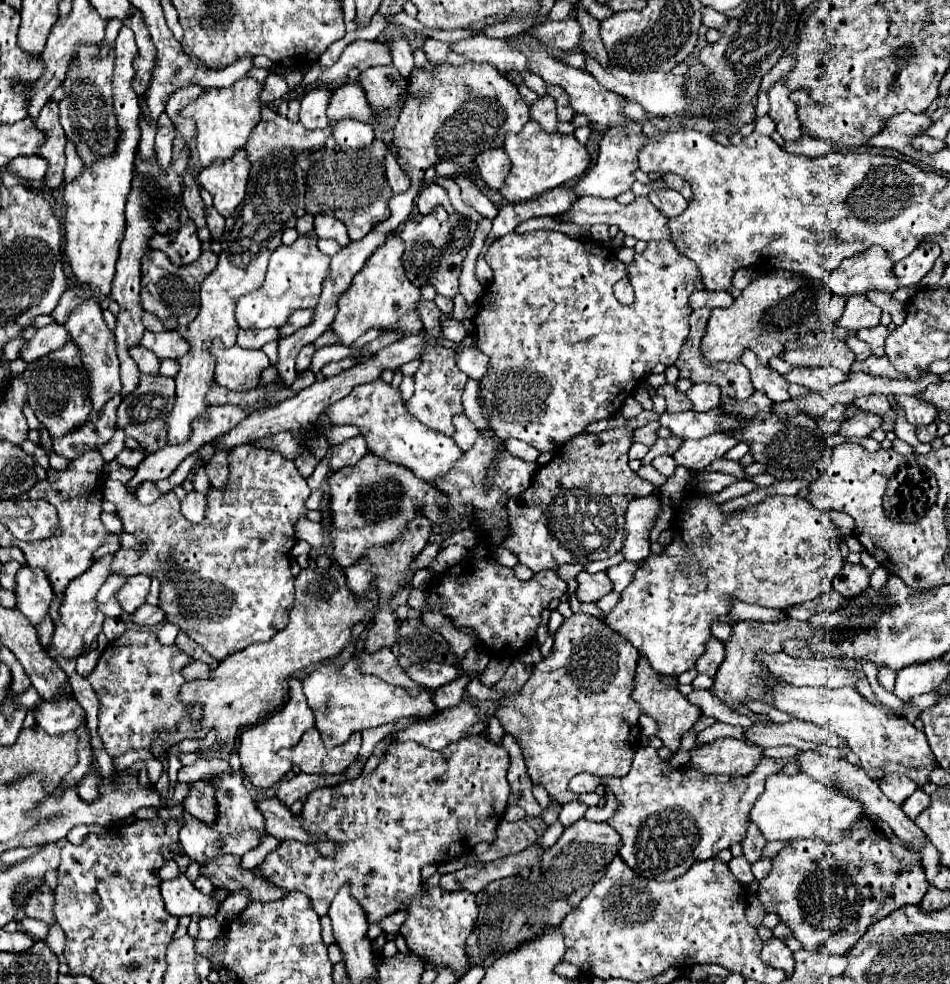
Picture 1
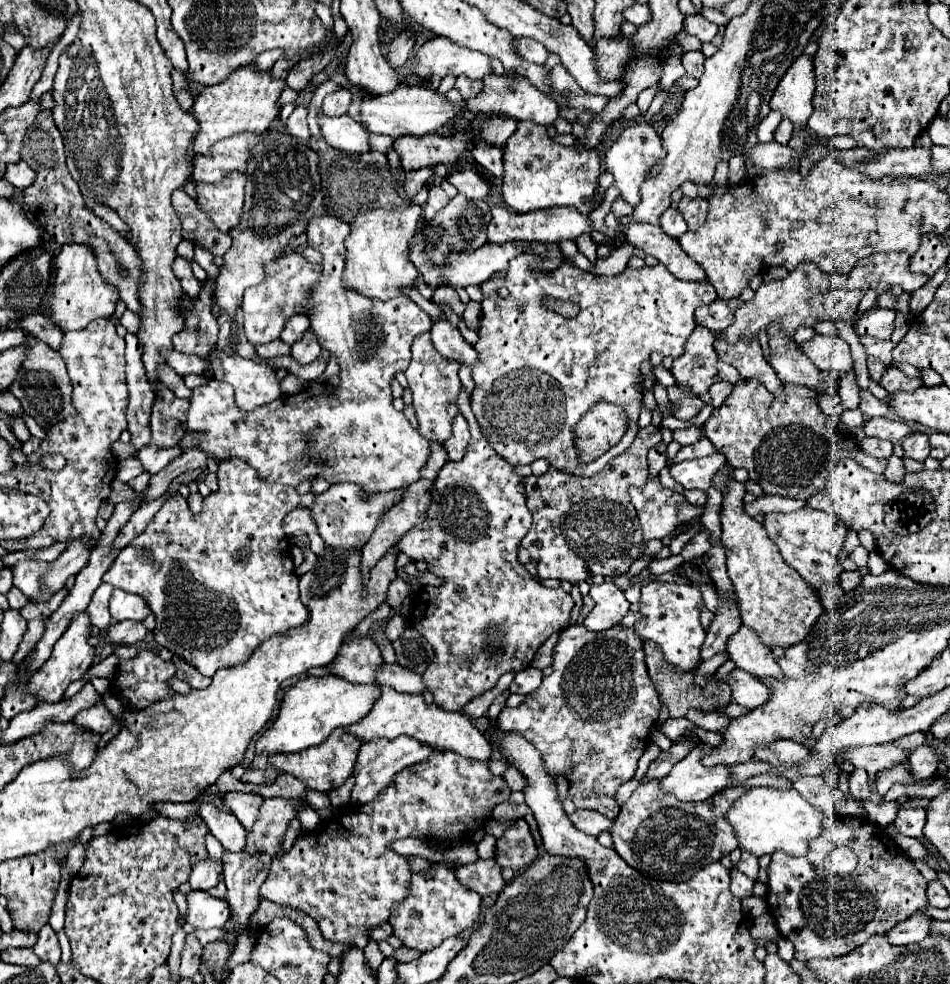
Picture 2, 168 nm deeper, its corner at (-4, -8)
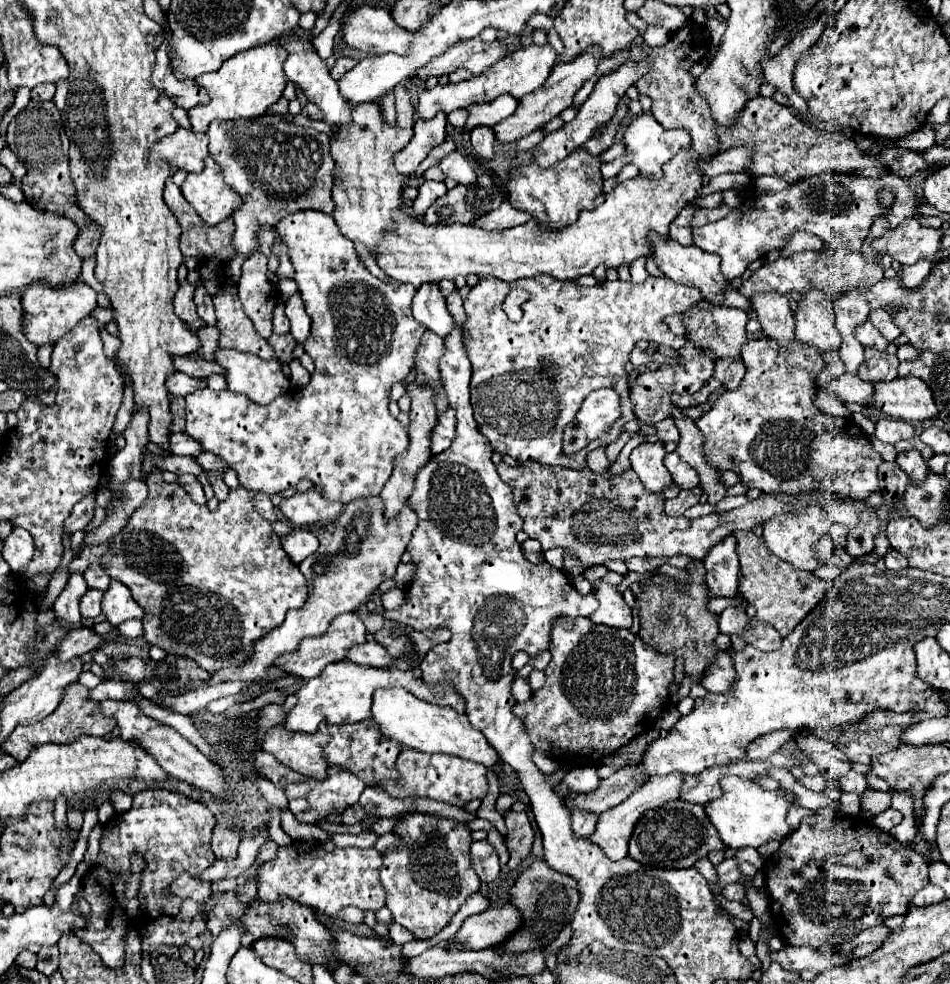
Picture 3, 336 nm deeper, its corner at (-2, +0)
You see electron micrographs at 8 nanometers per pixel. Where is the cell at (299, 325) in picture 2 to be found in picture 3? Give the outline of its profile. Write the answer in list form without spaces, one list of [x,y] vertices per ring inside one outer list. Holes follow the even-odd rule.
[[[279,302],[273,312],[273,332],[275,334],[287,334],[289,332],[289,318],[285,316],[285,306]]]

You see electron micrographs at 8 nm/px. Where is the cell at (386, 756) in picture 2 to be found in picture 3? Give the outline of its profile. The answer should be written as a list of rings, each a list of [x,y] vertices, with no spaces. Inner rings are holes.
[[[329,766],[329,776],[323,782],[315,782],[313,792],[307,796],[311,806],[309,812],[297,814],[297,820],[315,824],[329,814],[341,814],[359,800],[363,790],[365,782],[353,772],[345,770],[343,766]]]

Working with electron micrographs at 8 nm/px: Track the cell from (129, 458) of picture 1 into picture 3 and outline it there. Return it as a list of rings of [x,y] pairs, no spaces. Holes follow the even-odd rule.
[[[181,432],[169,436],[169,452],[177,456],[197,456],[203,452],[203,448],[193,438],[187,438],[185,432]]]

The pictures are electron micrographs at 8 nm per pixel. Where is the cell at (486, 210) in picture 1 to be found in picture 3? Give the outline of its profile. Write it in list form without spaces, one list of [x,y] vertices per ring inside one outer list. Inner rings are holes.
[[[457,150],[451,152],[449,156],[445,156],[445,158],[439,162],[439,168],[443,170],[445,176],[453,178],[457,184],[473,184],[473,182],[477,182],[475,170],[473,170],[471,164],[467,162],[467,158],[463,158]]]

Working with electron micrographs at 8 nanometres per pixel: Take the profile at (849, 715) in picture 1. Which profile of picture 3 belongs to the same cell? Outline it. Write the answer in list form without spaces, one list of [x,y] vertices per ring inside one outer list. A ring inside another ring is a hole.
[[[719,652],[715,666],[711,666],[711,674],[707,674],[707,678],[703,678],[703,686],[705,686],[709,692],[727,694],[727,692],[733,690],[735,676],[737,676],[737,672],[735,672],[731,654]]]

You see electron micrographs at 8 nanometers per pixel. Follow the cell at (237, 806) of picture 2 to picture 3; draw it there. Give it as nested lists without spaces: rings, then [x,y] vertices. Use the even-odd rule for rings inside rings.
[[[103,700],[99,702],[101,714],[107,718],[113,718],[119,726],[119,736],[123,740],[131,740],[131,738],[139,738],[139,742],[143,742],[147,746],[147,750],[151,750],[151,754],[155,754],[155,760],[159,764],[163,764],[163,770],[167,770],[169,776],[183,780],[199,790],[211,792],[213,796],[221,798],[223,794],[229,792],[229,784],[223,776],[223,770],[219,766],[215,766],[207,756],[203,756],[187,738],[183,738],[179,732],[175,732],[171,726],[159,726],[157,720],[147,718],[137,704],[127,702],[127,700]]]

